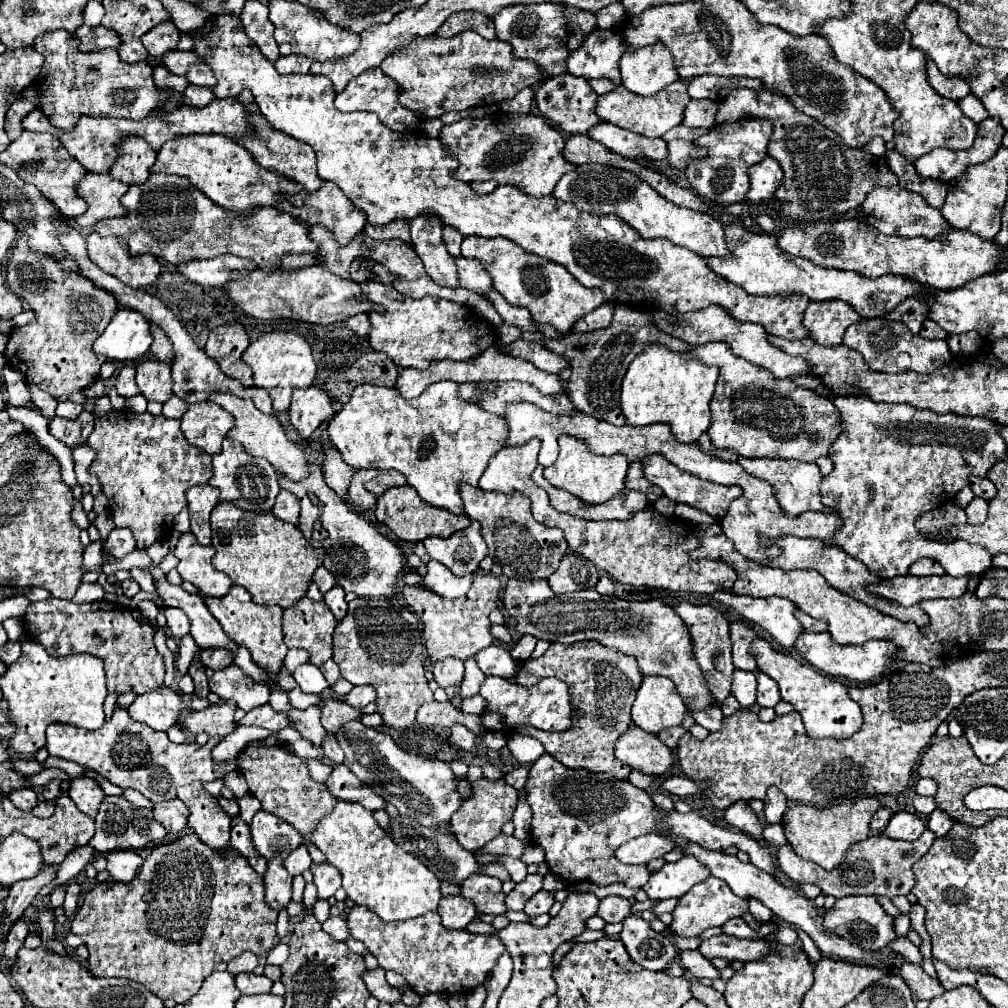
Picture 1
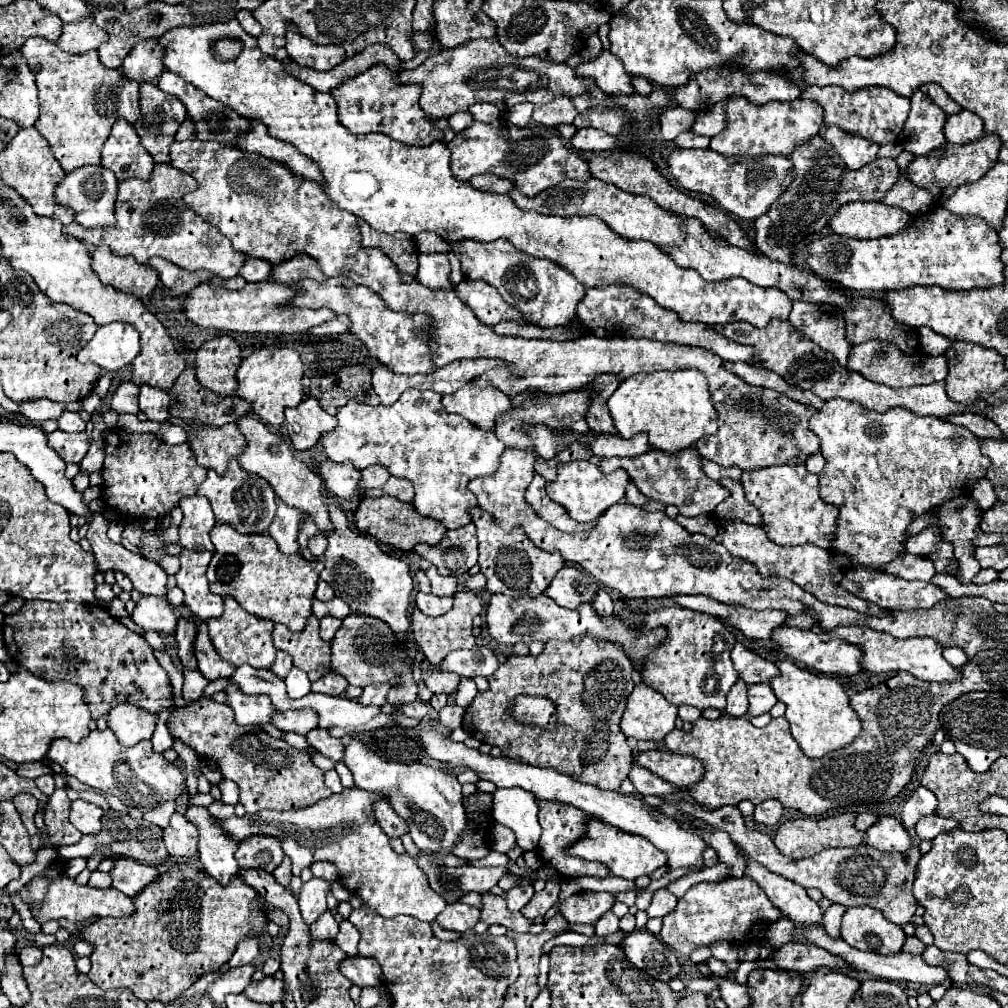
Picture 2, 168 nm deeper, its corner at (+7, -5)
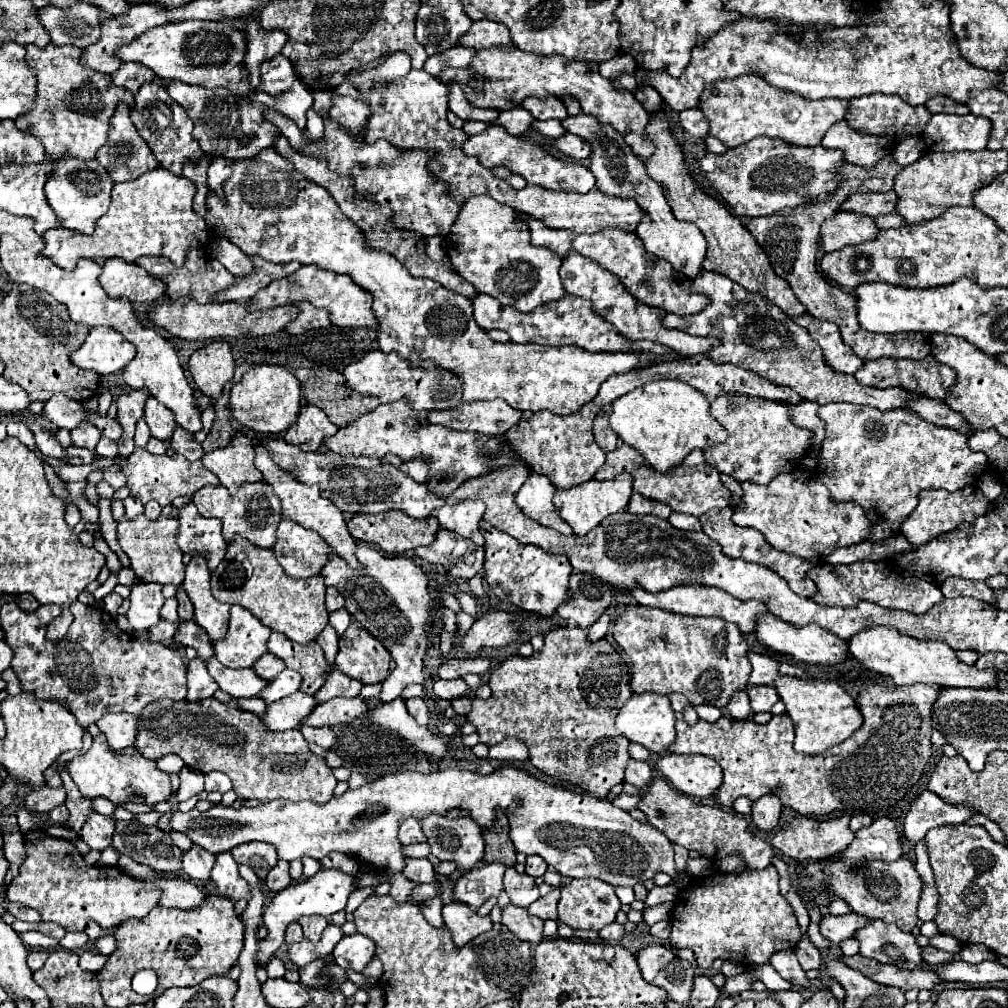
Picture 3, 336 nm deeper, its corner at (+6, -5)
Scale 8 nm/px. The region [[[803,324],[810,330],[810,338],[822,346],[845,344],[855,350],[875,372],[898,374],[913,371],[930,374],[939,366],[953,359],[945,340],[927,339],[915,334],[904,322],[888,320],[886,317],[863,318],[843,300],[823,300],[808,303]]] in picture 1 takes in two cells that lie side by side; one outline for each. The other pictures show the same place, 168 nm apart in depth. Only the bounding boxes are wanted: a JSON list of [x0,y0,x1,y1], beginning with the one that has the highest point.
[[803,300,862,346],[842,317,954,374]]

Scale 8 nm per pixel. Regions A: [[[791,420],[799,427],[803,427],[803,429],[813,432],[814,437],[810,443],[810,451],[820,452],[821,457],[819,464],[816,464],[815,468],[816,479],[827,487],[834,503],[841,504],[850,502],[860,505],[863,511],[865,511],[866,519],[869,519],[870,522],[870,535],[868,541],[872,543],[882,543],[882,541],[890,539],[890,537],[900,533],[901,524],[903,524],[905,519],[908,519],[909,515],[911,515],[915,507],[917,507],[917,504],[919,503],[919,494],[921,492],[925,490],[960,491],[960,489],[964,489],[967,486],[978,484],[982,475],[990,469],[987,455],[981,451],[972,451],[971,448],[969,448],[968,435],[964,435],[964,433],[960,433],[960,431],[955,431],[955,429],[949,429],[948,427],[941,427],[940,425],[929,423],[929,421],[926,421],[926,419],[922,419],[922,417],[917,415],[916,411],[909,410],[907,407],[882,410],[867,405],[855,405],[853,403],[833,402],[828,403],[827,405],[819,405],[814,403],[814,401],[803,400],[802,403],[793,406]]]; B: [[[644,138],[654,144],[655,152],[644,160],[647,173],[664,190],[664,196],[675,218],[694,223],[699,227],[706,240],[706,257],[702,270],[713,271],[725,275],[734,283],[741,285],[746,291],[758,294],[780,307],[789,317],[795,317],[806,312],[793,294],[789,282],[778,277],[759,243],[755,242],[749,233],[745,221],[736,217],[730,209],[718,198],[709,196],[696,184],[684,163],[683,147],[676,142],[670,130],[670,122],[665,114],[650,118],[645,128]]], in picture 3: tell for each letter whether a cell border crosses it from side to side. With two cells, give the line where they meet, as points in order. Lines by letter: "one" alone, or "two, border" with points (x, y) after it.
A: two, border (820, 405), (816, 412), (824, 423), (820, 451)
B: one

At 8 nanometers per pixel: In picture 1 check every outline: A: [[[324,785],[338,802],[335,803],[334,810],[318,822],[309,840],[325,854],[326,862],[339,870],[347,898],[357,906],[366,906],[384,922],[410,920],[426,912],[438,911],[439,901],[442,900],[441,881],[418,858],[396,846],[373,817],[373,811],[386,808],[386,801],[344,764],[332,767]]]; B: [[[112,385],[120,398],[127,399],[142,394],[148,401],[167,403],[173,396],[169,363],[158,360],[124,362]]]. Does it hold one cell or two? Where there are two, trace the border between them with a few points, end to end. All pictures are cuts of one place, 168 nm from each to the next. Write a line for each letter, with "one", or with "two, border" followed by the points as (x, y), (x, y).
A: two, border (338, 800), (359, 803), (372, 812)
B: two, border (135, 362), (135, 382), (140, 393)

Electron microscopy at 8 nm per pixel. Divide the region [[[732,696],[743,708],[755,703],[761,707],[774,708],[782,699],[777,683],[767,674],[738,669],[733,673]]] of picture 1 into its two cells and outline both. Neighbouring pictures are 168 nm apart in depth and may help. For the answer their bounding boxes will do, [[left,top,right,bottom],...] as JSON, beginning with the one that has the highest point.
[[732,669,757,708],[755,671,782,708]]

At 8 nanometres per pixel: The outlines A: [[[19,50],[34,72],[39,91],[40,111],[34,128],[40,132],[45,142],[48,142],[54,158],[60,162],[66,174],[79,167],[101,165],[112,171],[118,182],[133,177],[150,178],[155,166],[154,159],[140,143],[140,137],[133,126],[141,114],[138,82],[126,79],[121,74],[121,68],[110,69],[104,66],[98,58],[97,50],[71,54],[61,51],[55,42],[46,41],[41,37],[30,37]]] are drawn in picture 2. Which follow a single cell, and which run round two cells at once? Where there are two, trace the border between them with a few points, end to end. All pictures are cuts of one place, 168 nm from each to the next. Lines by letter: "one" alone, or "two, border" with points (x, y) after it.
A: two, border (132, 124), (121, 117), (112, 124), (109, 134), (101, 146), (101, 164)

